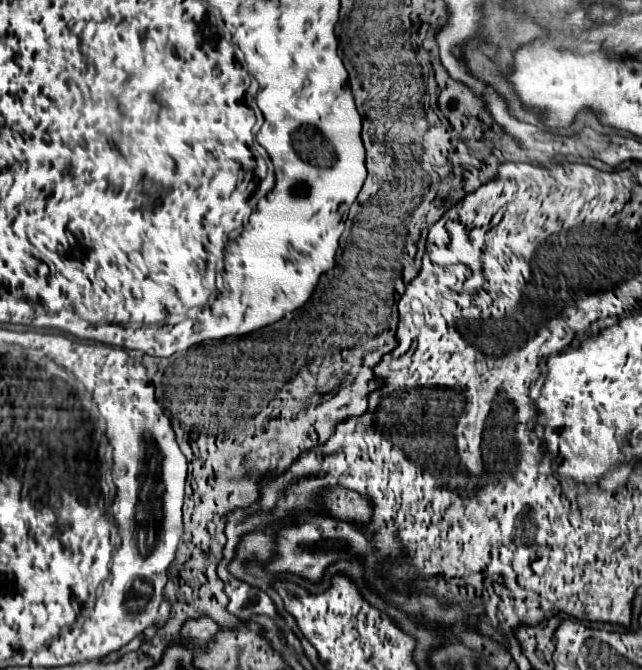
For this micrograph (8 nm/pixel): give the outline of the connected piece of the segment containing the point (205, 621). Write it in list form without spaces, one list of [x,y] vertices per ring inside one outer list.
[[[202,617],[202,619],[198,619],[198,621],[188,621],[188,623],[184,625],[184,629],[182,629],[182,635],[192,637],[194,641],[206,641],[206,639],[212,637],[216,631],[218,631],[216,623],[210,621],[208,617]]]

